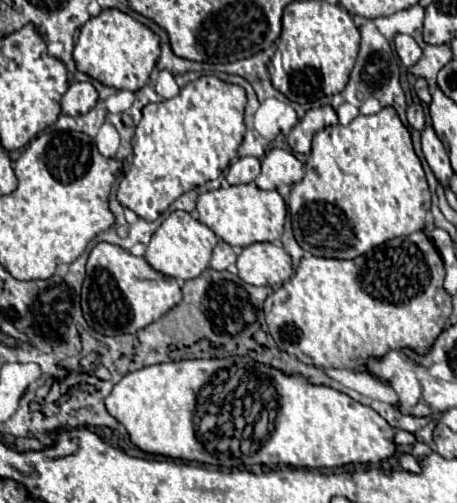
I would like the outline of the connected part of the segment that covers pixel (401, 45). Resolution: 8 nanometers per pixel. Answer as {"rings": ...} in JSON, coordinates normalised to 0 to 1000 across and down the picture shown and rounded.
{"rings":[[[867,70],[862,74],[862,97],[888,133],[906,129],[923,109],[923,97],[915,93],[915,85],[897,70]]]}

